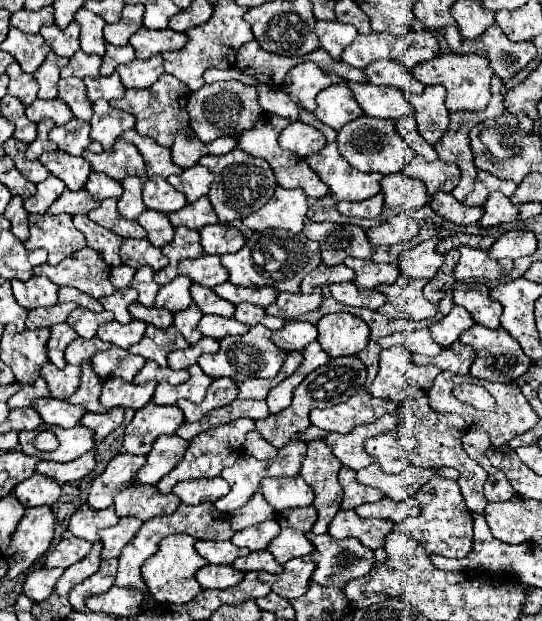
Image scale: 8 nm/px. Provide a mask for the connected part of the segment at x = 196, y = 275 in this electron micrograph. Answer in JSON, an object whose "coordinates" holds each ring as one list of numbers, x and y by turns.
{"coordinates":[[201,256,195,260,181,260,179,274,185,274,193,282,207,288,213,288,229,280,229,272,223,268,219,256]]}

